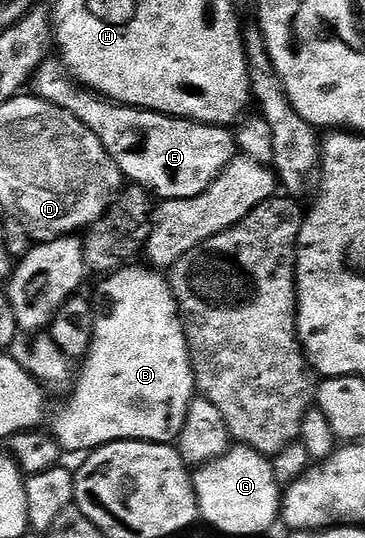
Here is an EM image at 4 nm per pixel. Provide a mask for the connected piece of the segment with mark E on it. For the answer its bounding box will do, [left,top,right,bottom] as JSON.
[30,56,238,200]

